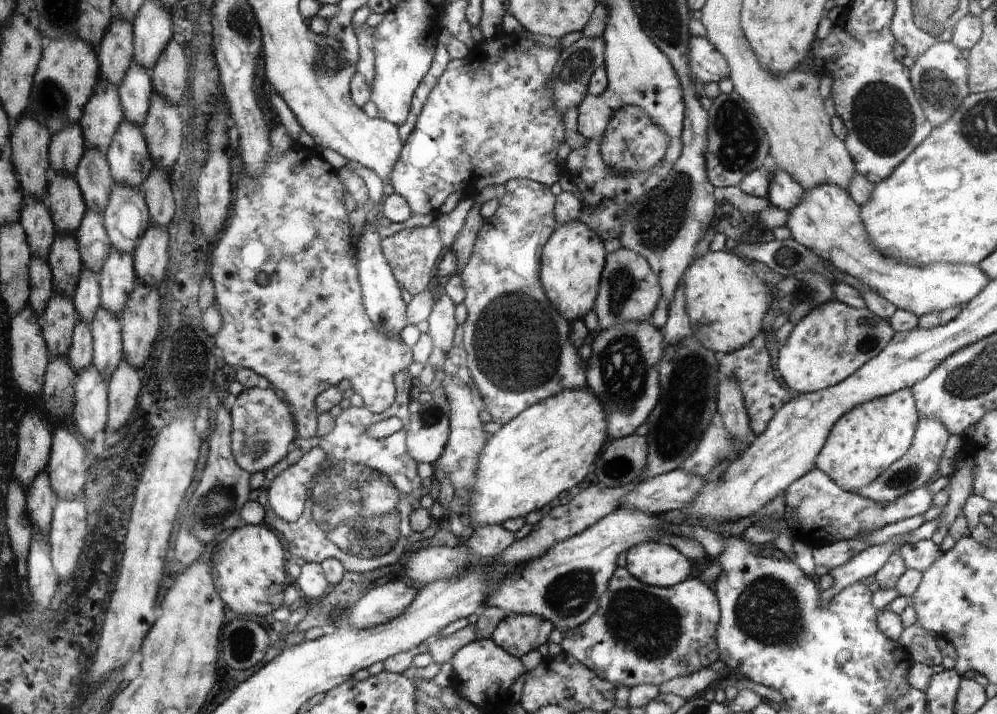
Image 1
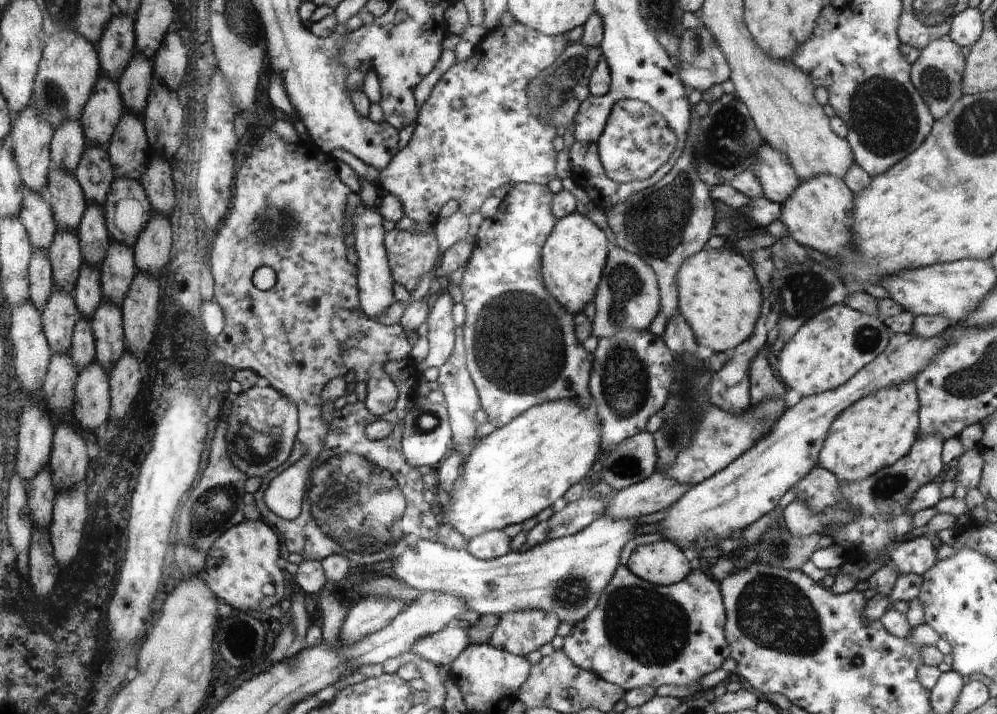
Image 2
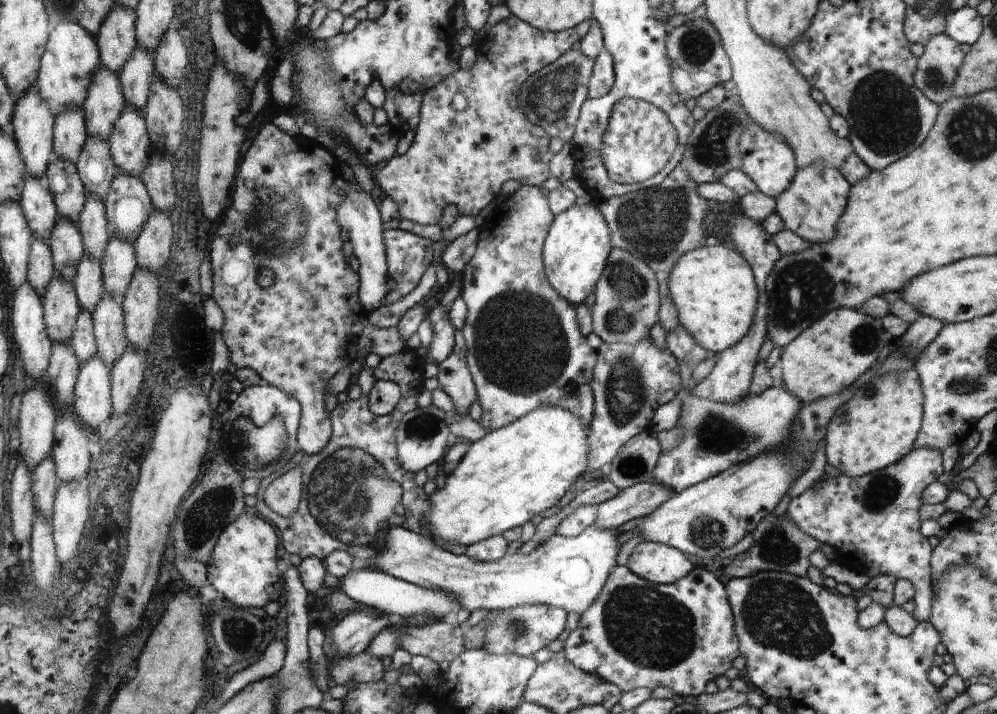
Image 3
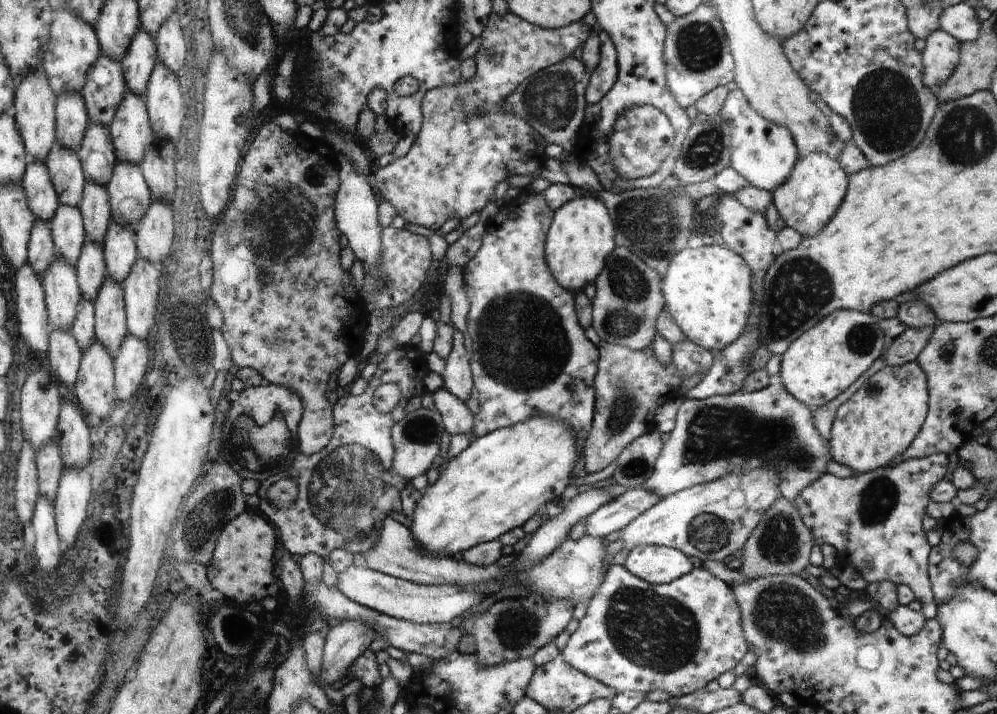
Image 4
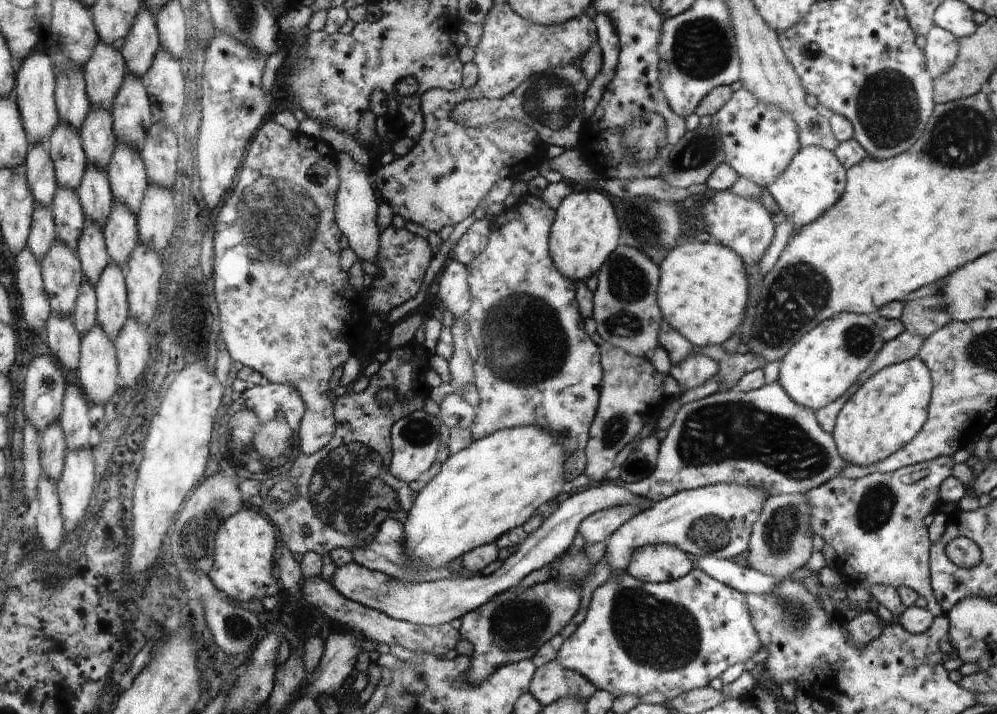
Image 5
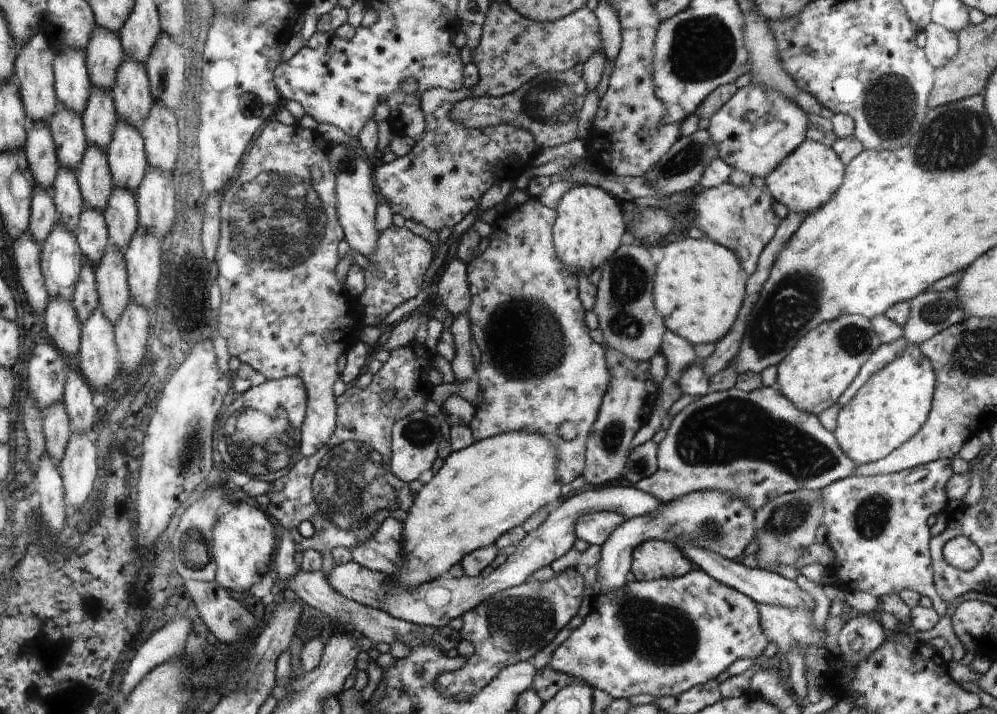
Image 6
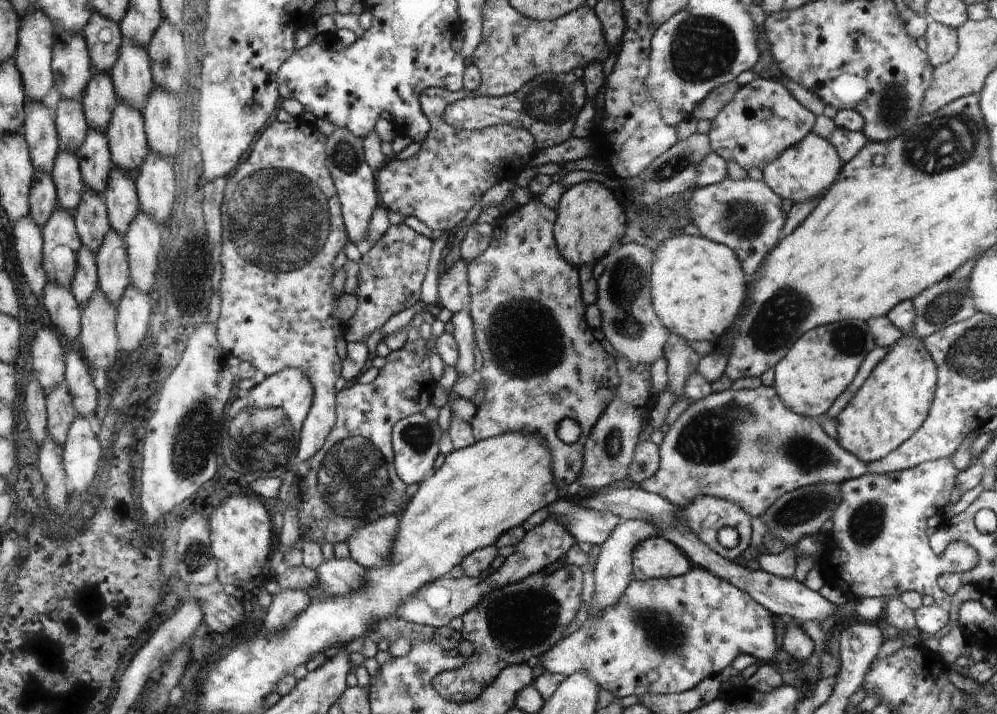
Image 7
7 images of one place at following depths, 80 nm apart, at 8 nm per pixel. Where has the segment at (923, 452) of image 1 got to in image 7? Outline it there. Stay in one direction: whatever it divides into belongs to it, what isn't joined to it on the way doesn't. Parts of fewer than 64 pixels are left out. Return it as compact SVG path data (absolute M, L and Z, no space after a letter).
M941 458L926 461L914 468L888 474L864 473L839 483L840 498L832 516L832 529L829 532L834 546L827 551L826 565L835 572L838 587L849 602L866 597L880 597L885 600L900 596L904 591L916 591L924 596L932 596L935 604L949 612L952 596L939 587L937 578L942 573L965 573L978 564L978 553L975 548L962 541L950 543L942 555L936 556L929 545L926 533L927 520L949 503L949 496L955 487L959 470L951 459Z

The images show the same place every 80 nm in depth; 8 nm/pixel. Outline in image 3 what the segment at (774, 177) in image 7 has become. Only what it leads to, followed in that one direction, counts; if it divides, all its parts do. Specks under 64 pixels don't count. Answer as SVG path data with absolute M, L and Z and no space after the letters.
M806 166L806 168L797 168L790 186L775 199L775 212L784 221L787 230L798 234L808 244L830 242L834 238L834 228L836 228L842 212L846 210L850 186L846 178L842 176L842 172L838 168L834 168L834 166Z

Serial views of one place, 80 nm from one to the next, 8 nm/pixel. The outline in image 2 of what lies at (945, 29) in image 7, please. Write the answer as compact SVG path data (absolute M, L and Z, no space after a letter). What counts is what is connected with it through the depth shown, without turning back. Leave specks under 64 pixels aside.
M947 37L932 40L926 48L920 52L920 57L912 64L911 82L926 106L930 108L930 113L934 116L934 121L940 120L950 108L963 96L960 90L962 76L964 75L966 50L955 44Z

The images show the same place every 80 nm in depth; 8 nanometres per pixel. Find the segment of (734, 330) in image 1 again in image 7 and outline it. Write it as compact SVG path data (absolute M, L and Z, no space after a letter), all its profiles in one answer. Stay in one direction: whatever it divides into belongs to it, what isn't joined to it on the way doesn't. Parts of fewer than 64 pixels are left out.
M687 235L662 241L653 253L652 301L670 333L685 340L716 343L740 316L748 296L749 276L737 253L725 244Z

